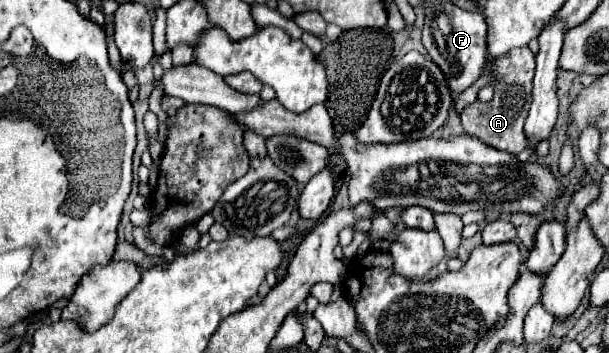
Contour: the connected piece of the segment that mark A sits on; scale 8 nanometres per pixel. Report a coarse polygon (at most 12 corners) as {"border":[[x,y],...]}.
{"border":[[513,48],[489,64],[491,102],[465,106],[467,134],[511,154],[523,130],[535,54]]}

